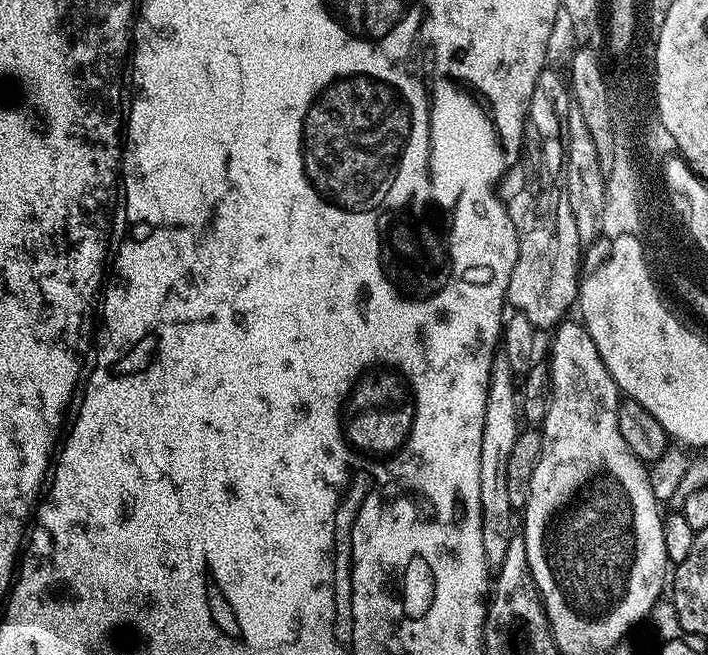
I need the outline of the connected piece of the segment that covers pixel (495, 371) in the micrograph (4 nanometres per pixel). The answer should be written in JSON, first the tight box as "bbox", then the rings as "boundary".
{"bbox":[482,358,522,570],"boundary":[[[502,358],[497,359],[492,366],[492,379],[488,381],[486,418],[482,430],[482,550],[486,554],[489,569],[492,570],[502,566],[514,531],[514,509],[508,496],[506,465],[510,459],[510,450],[514,450],[522,420],[518,415],[518,390],[514,384],[512,386],[512,379],[512,368]]]}

